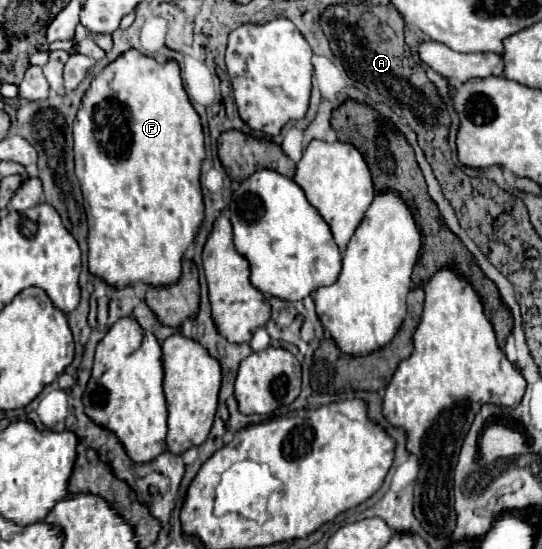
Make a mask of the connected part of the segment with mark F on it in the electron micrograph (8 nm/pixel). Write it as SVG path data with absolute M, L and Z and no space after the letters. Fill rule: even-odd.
M130 48L102 68L86 90L74 120L74 158L88 218L90 274L102 276L116 288L138 280L144 284L174 284L180 278L182 256L204 218L200 188L204 132L184 90L178 62L160 64L152 56Z

